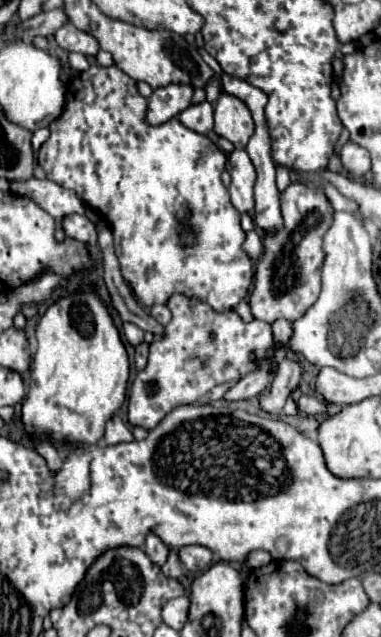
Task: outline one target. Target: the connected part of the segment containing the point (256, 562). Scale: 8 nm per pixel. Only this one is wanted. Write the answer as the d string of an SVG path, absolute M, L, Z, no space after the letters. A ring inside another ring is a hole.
M253 551L253 553L247 557L247 561L245 561L245 565L251 567L251 569L265 567L265 563L271 563L271 555L269 555L267 551Z

